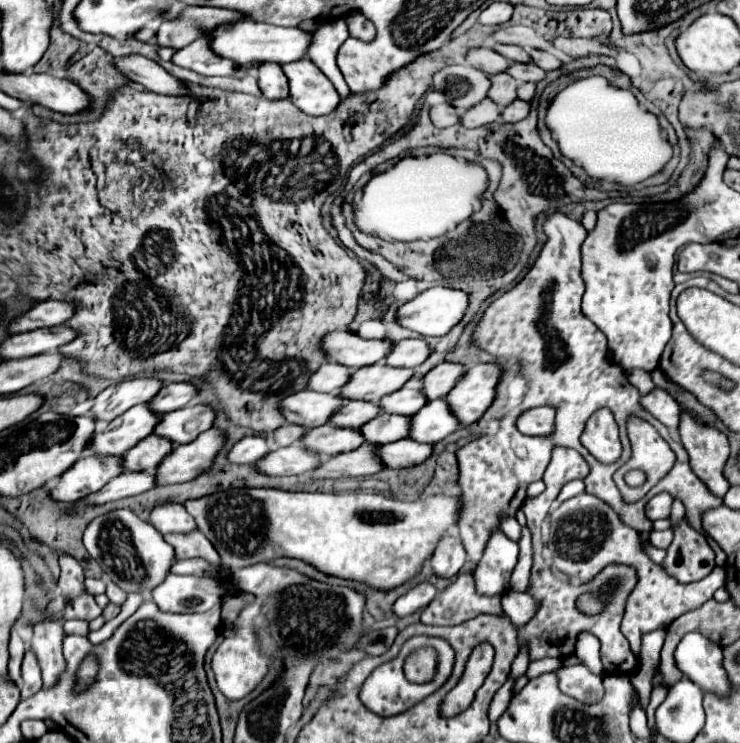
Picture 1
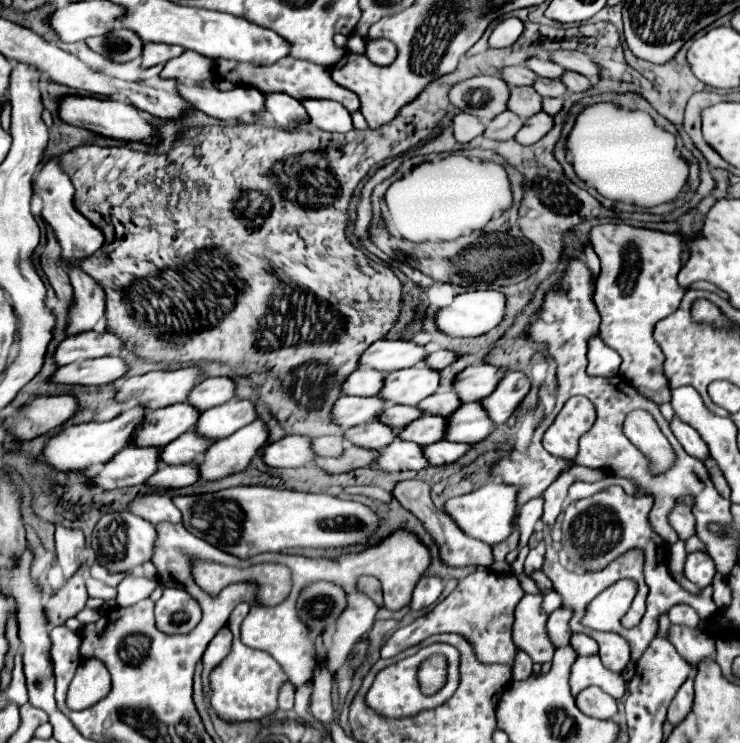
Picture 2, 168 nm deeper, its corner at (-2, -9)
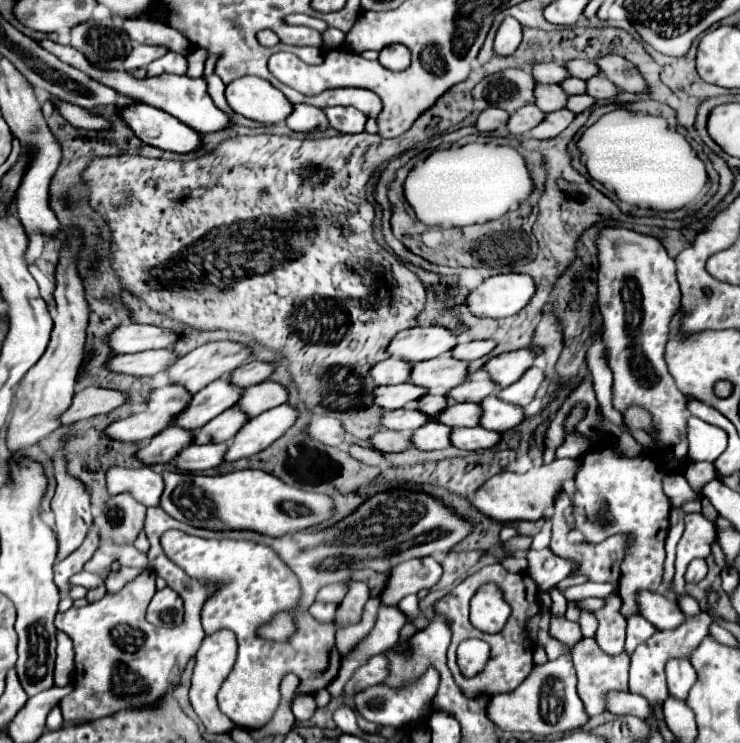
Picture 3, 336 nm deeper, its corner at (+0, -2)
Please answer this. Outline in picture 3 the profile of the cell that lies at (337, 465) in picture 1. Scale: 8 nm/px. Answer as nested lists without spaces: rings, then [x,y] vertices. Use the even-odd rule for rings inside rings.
[[[431,419],[427,425],[423,425],[421,429],[417,429],[411,435],[411,441],[421,451],[445,449],[451,445],[451,431],[453,431],[453,427],[437,421],[437,419]]]

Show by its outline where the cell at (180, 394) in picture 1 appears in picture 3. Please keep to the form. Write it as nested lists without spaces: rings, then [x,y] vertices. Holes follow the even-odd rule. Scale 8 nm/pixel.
[[[253,361],[253,363],[247,363],[239,369],[235,369],[229,377],[235,385],[241,385],[241,387],[249,387],[249,385],[257,385],[265,379],[269,379],[273,373],[273,365],[267,363],[267,361]]]

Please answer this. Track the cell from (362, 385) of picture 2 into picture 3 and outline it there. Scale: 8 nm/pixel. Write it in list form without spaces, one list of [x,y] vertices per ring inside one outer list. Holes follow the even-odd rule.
[[[389,357],[371,369],[371,377],[379,385],[397,385],[397,383],[409,381],[411,369],[413,369],[411,363],[401,361],[399,357]]]

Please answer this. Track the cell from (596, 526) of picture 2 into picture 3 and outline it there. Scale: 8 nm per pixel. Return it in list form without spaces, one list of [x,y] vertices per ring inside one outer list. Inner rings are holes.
[[[591,449],[583,457],[583,465],[575,475],[575,499],[573,515],[575,525],[583,533],[585,541],[601,543],[611,535],[633,535],[631,551],[625,553],[619,579],[619,595],[623,599],[622,615],[637,613],[635,593],[641,589],[657,591],[663,577],[665,561],[665,537],[669,529],[671,501],[663,493],[661,481],[665,469],[651,457],[627,457],[605,449]]]

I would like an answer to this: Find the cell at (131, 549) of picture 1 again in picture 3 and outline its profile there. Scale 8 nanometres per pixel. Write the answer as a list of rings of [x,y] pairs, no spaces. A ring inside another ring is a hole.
[[[119,493],[107,501],[105,511],[95,523],[103,539],[111,539],[117,545],[129,545],[145,523],[145,505],[135,501],[131,493]]]

